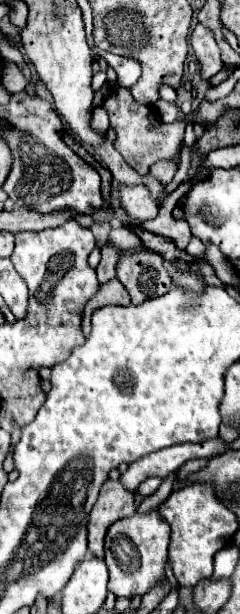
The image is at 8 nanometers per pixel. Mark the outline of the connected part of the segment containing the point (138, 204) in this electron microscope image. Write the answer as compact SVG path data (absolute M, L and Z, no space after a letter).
M120 184L120 202L130 220L142 222L142 220L152 220L158 216L158 204L154 202L150 188L140 184L140 186L128 186Z

